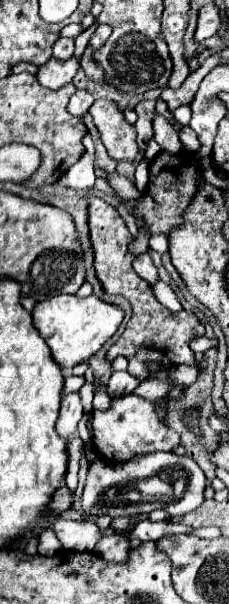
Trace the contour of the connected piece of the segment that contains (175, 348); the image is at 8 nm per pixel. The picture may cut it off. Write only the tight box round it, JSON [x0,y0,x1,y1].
[86,195,204,381]

